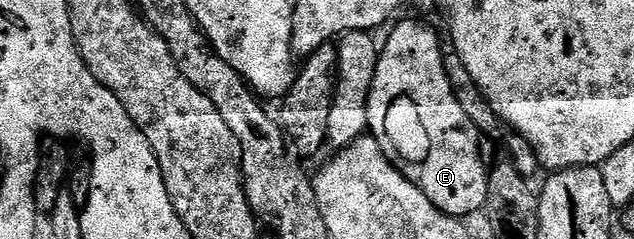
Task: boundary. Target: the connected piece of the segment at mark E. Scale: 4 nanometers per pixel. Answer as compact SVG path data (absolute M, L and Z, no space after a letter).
M413 20L403 21L395 31L387 38L387 43L382 43L379 52L379 63L376 66L375 78L372 80L370 94L367 97L367 130L370 137L379 141L379 147L385 152L385 156L399 171L409 179L428 198L442 214L448 214L451 218L460 220L466 219L466 214L475 214L484 209L487 204L487 175L489 166L483 163L483 150L479 147L481 133L469 116L465 114L454 88L451 87L450 80L446 74L446 64L444 60L445 50L441 48L438 36L427 26Z

